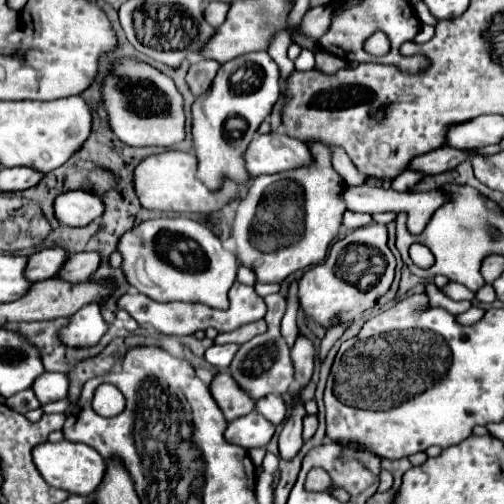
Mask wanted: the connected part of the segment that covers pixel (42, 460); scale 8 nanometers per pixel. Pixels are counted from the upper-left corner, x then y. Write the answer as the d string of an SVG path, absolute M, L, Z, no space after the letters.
M61 440L57 444L45 442L35 446L33 462L49 486L63 488L63 490L69 490L71 494L81 494L81 496L93 494L107 470L107 460L97 450L93 450L87 444L75 444L69 440Z

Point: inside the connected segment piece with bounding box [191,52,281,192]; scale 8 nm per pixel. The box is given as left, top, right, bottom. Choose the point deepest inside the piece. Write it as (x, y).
(223, 122)

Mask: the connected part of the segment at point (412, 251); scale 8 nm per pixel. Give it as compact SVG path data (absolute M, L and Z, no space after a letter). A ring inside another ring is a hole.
M415 243L409 249L409 255L413 262L421 268L427 269L434 263L434 256L424 245Z

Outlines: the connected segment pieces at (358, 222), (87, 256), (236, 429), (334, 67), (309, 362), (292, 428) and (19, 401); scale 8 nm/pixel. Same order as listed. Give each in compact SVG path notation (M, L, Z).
M345 212L345 216L343 216L343 228L347 228L347 230L355 230L355 228L367 226L367 224L371 224L371 222L373 222L371 214L355 214L355 212Z
M99 252L73 254L67 260L67 266L61 268L59 276L67 278L67 282L85 282L95 274L95 270L99 268L99 262L101 262L101 254Z
M251 412L231 422L225 432L225 438L231 444L239 444L249 450L257 446L267 446L273 434L275 434L275 426L267 422L267 418L263 418L259 412Z
M317 54L317 70L325 74L335 74L339 68L345 68L347 64L341 58L335 58L333 54Z
M299 334L293 348L291 348L291 358L295 362L295 386L305 386L313 374L313 364L315 364L315 348L313 342Z
M297 404L293 408L291 418L283 424L283 430L279 434L279 458L281 460L293 460L301 446L303 446L303 438L301 438L301 418L305 416L305 408L303 404Z
M29 388L29 390L25 390L25 392L15 394L13 398L7 398L7 406L11 406L11 408L13 408L15 412L19 412L19 414L27 414L29 410L39 408L41 404L39 404L39 400L35 398L35 392Z

